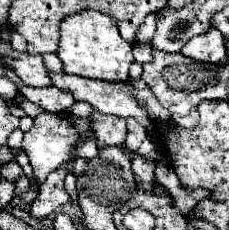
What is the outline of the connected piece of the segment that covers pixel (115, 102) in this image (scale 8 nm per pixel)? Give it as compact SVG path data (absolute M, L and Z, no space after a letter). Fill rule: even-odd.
M45 53L43 55L43 63L47 67L47 73L51 77L51 85L65 91L65 93L71 93L75 97L75 101L85 101L89 105L93 105L95 111L99 113L105 113L105 115L117 115L117 117L135 117L137 121L141 121L141 125L151 125L153 119L139 107L139 103L135 101L135 97L131 97L131 85L129 83L117 83L117 85L109 85L105 81L97 81L97 79L85 79L85 77L73 77L73 75L67 75L63 73L61 65L59 65L59 59L51 53ZM123 87L129 87L129 91L123 91Z

